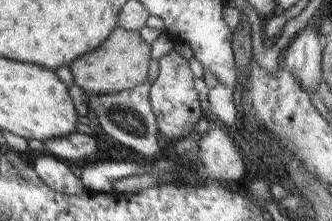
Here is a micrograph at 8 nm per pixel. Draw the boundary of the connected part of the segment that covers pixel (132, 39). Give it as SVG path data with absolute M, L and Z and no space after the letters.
M117 26L95 50L92 50L89 54L85 53L85 56L81 56L81 58L77 58L71 64L71 72L75 76L74 84L83 88L86 94L91 93L92 95L102 96L106 94L122 94L146 81L150 60L152 60L151 45L141 37L139 31L128 31Z

